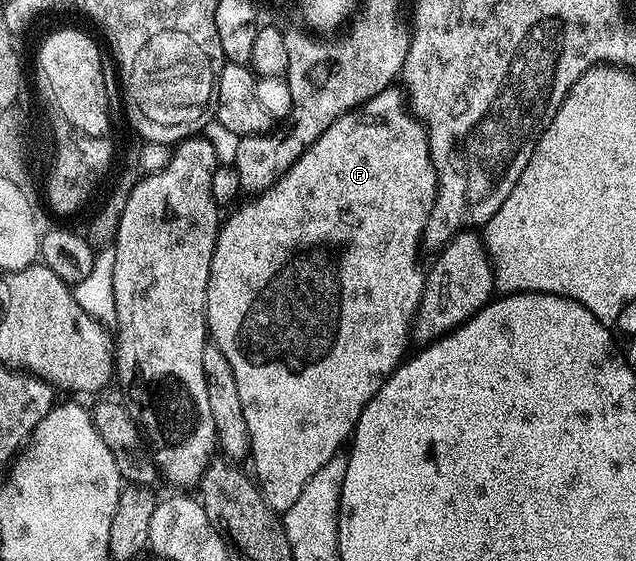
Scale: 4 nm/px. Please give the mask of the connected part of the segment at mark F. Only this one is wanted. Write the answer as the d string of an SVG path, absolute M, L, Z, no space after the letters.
M392 85L388 89L384 89L376 97L372 97L366 103L361 103L354 111L349 111L348 114L342 115L336 121L332 121L332 125L328 125L328 129L324 129L324 133L317 141L301 155L297 161L290 166L285 175L270 187L269 191L263 191L259 194L252 203L247 207L242 208L232 219L221 224L218 232L218 240L214 246L214 256L210 262L210 282L206 285L206 330L208 339L211 344L219 347L224 353L225 360L231 366L232 374L236 379L237 392L240 393L241 404L244 409L244 418L247 421L248 433L250 434L250 452L249 458L254 459L254 471L252 470L253 478L256 480L264 497L264 501L275 513L283 513L291 509L295 504L297 497L304 490L304 485L308 484L309 478L322 465L327 464L328 459L337 451L343 450L344 444L353 436L354 426L358 423L360 413L364 409L364 405L368 405L368 401L372 401L372 397L382 388L384 381L394 372L398 366L407 358L408 350L406 351L406 342L409 344L412 339L412 320L414 312L418 310L418 302L422 296L422 280L424 278L423 268L418 268L418 261L415 258L416 249L422 235L422 231L426 227L426 218L430 215L430 210L434 204L434 197L437 191L437 179L434 173L434 166L430 161L430 150L427 145L426 129L410 114L407 102L404 100L404 95L397 86Z

